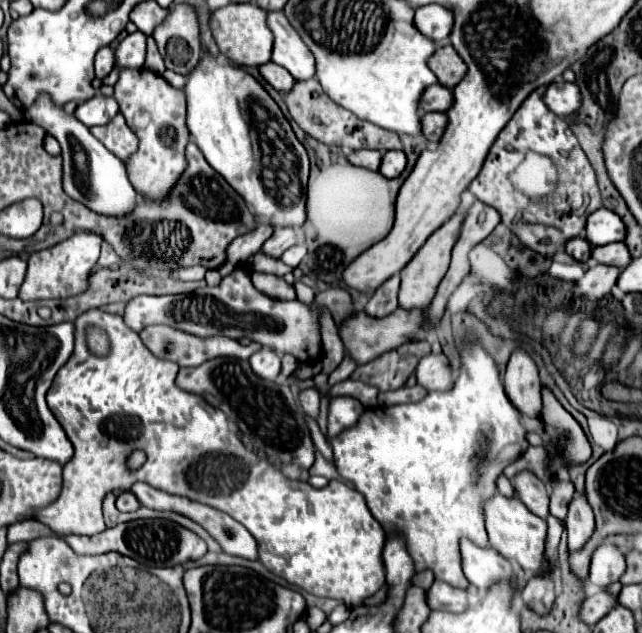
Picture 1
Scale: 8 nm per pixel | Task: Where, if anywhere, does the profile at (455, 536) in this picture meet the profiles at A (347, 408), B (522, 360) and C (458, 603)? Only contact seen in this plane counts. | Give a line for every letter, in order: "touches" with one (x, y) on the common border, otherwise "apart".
A: touches (348, 427)
B: touches (507, 396)
C: touches (450, 584)

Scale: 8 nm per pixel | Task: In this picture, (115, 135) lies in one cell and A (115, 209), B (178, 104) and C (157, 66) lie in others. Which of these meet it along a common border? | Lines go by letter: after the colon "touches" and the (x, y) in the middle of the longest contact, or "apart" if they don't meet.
A: touches (105, 146)
B: touches (134, 132)
C: apart

